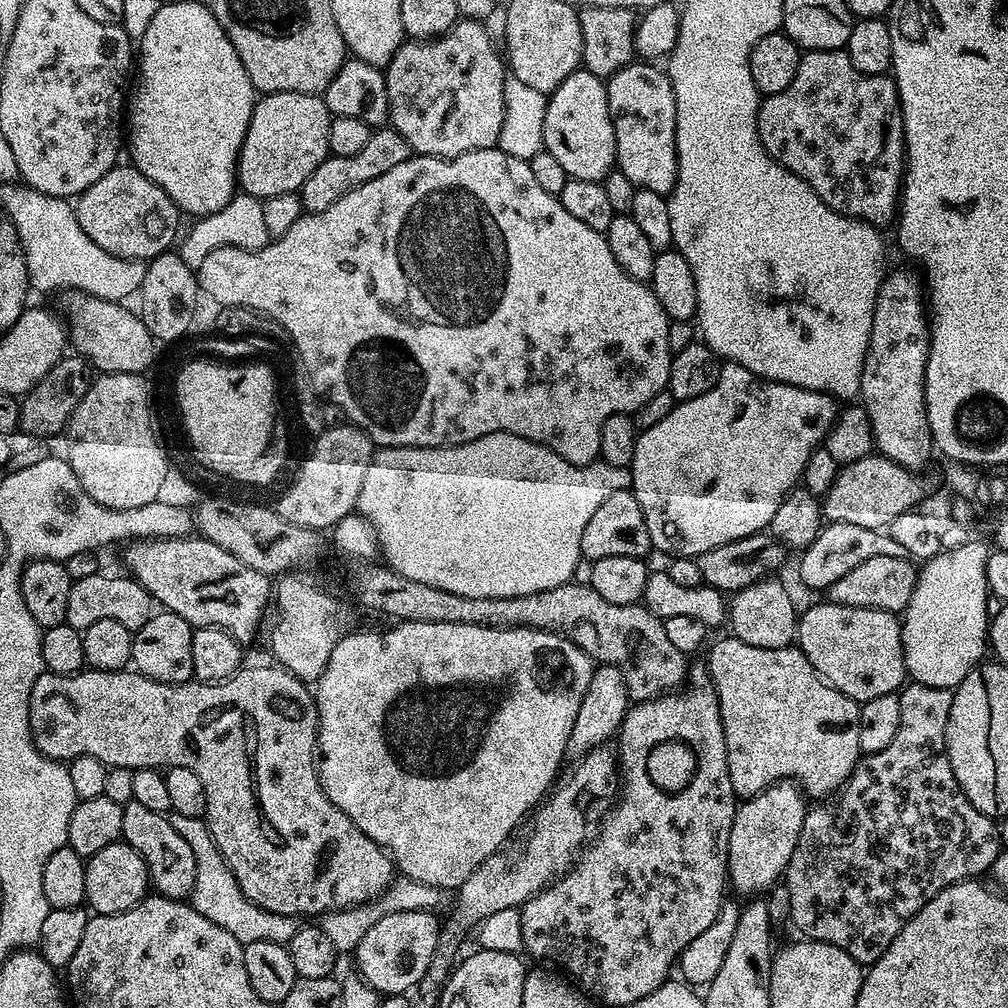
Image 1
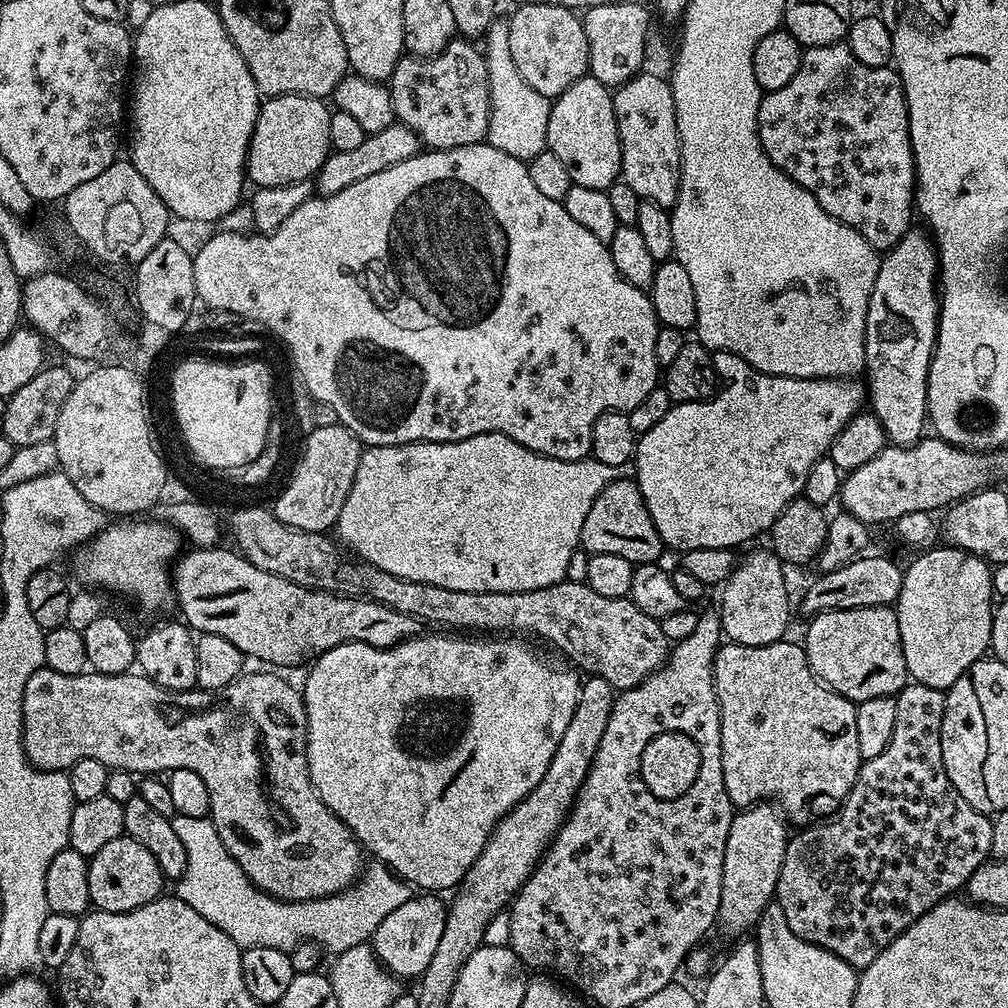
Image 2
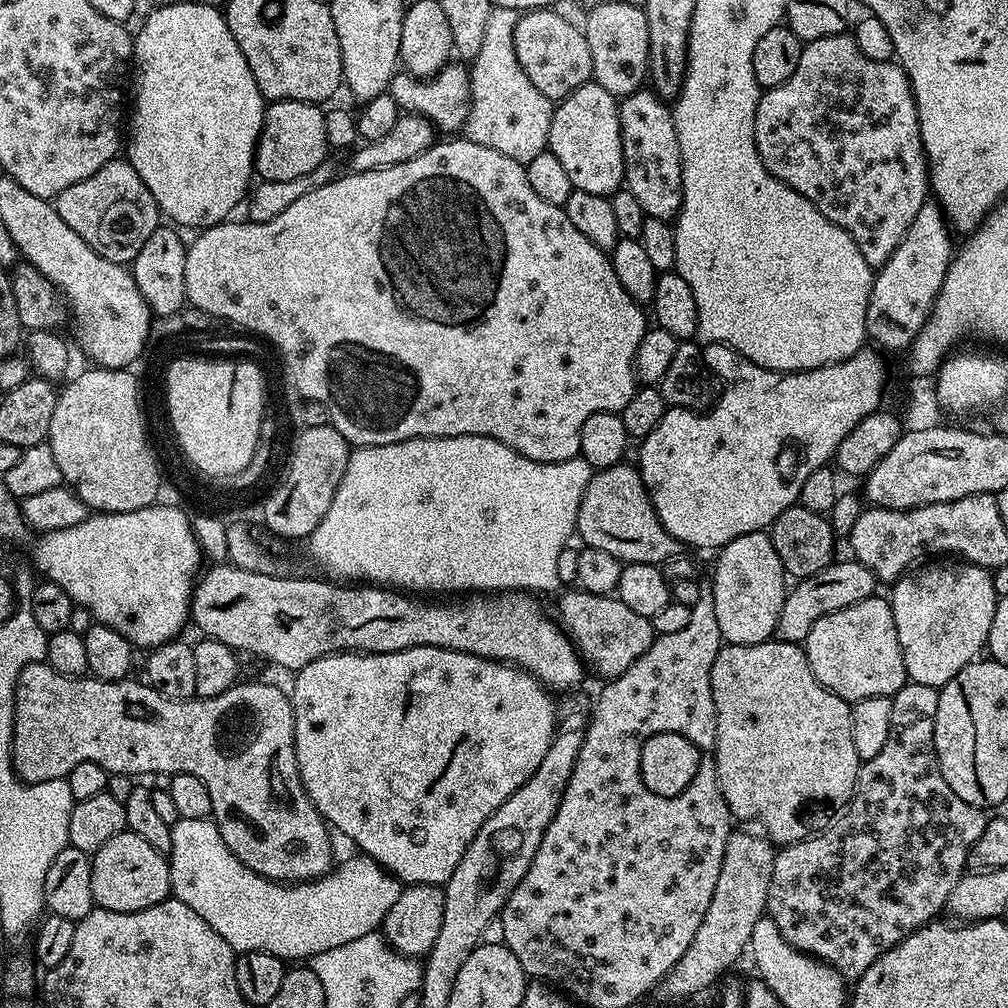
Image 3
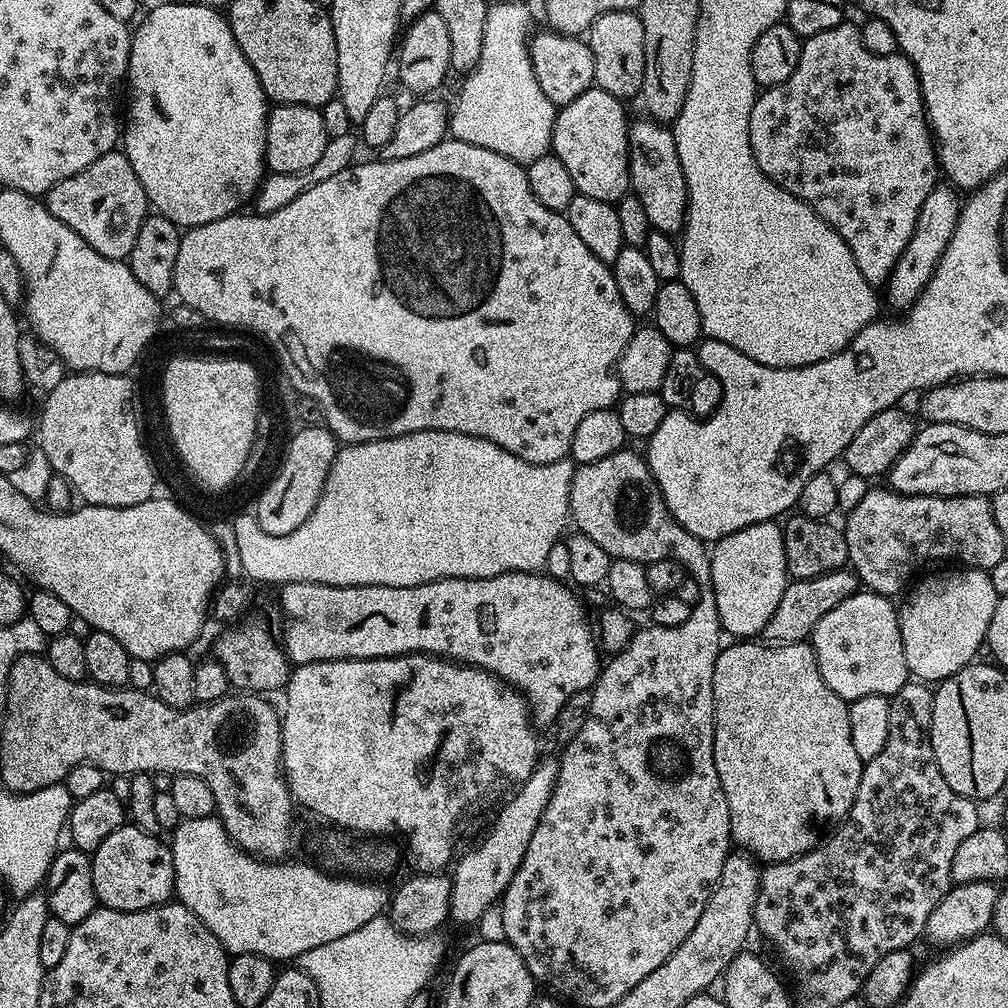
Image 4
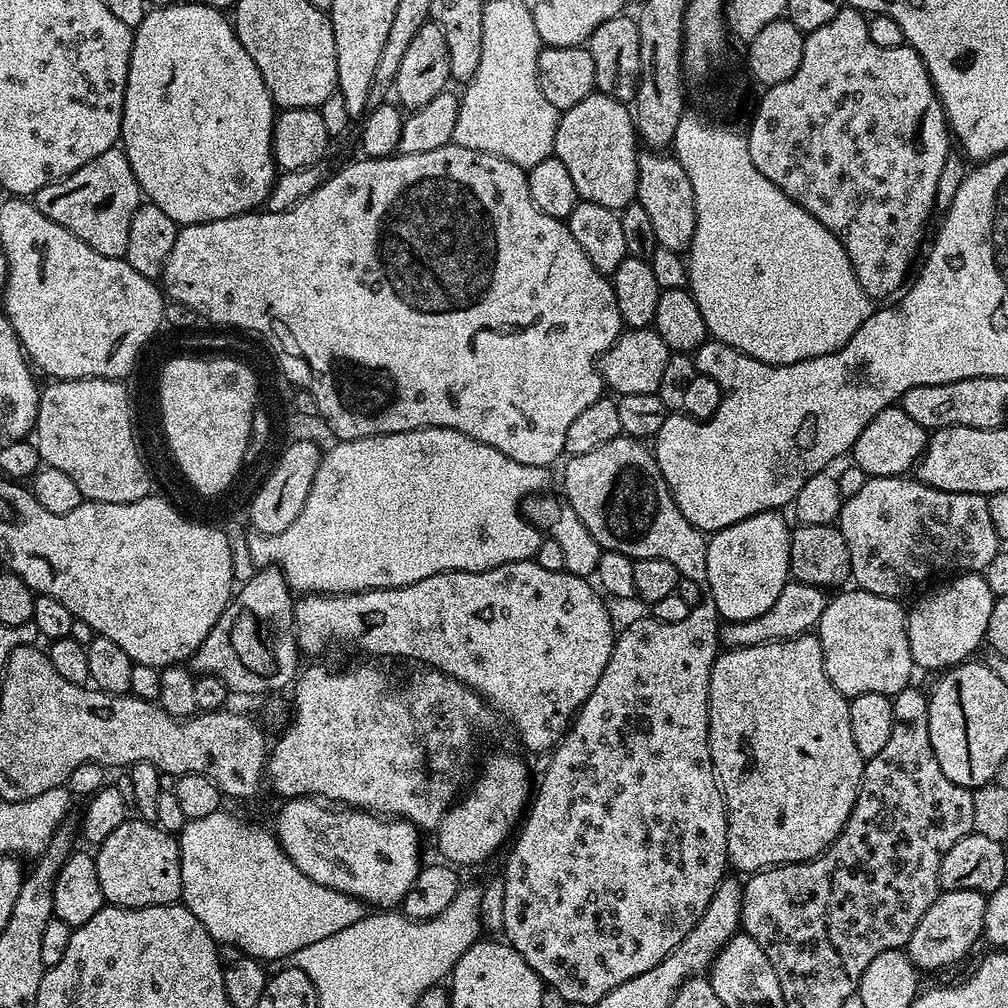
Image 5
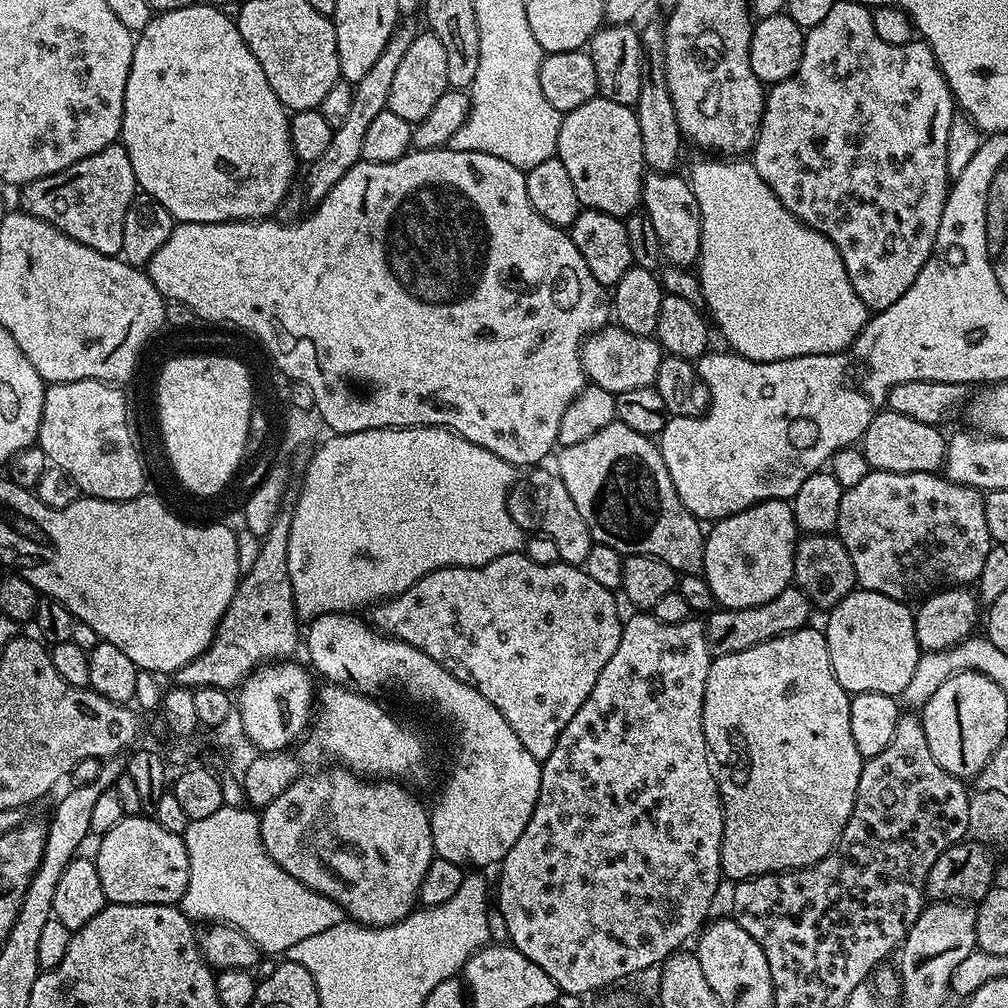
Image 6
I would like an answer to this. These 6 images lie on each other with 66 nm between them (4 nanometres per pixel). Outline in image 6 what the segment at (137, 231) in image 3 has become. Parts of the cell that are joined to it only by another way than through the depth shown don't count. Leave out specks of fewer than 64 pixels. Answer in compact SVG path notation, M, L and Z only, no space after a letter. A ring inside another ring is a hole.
M123 143L106 146L53 176L32 180L23 185L21 192L24 192L20 196L23 211L54 226L64 236L82 242L82 246L98 250L98 254L120 256L122 218L138 192L136 175Z

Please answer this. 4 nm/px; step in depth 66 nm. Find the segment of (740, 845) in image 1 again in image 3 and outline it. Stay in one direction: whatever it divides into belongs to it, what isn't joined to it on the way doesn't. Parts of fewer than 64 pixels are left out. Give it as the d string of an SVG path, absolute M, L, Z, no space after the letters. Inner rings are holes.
M740 830L729 836L722 870L718 874L718 883L714 885L714 898L710 898L710 910L706 910L706 918L702 918L702 926L698 926L698 934L694 934L694 942L690 942L686 954L682 954L679 962L660 981L658 993L662 999L688 1000L706 991L725 975L723 972L740 955L745 955L754 926L766 916L770 878L774 874L777 854L772 841L760 836L751 836Z

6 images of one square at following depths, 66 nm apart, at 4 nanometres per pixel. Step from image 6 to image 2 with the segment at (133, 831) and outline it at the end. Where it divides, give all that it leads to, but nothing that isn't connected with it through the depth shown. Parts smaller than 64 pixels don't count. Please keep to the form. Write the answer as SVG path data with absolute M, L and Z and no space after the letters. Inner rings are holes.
M127 834L114 838L114 842L102 846L98 854L90 857L88 877L91 907L101 912L138 910L138 906L146 906L152 900L159 900L165 891L166 877L160 871L154 854L150 854L150 850L142 846L142 842Z

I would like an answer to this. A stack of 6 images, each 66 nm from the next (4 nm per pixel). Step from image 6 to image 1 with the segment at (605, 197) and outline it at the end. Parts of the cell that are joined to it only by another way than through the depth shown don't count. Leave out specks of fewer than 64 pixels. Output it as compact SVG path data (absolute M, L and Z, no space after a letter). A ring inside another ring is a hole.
M587 70L570 74L548 96L544 123L544 148L574 180L603 181L616 162L616 139L610 118L608 90L605 81Z

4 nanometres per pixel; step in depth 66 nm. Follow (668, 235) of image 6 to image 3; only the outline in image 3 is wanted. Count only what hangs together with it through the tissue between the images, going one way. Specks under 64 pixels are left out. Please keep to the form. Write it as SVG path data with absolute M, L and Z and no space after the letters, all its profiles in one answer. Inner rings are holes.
M641 90L619 101L624 184L638 198L645 216L675 221L684 201L682 162L672 108L651 90Z

